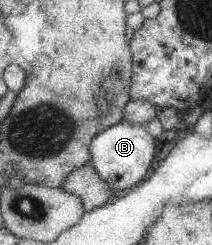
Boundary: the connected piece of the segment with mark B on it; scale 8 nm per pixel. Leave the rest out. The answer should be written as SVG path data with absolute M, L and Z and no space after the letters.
M120 121L105 128L89 144L88 164L96 170L96 174L106 182L112 194L122 194L134 185L140 183L150 172L148 166L154 156L154 140L148 134L145 126L126 124Z

